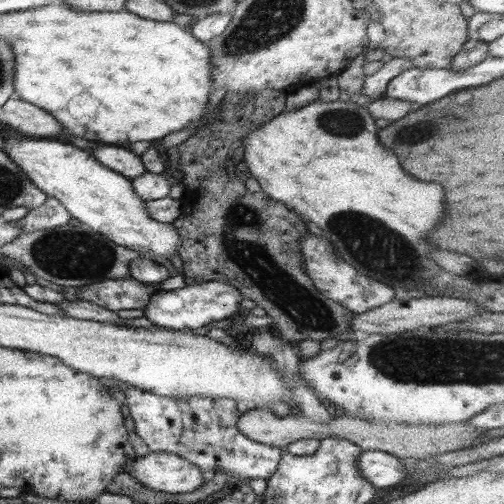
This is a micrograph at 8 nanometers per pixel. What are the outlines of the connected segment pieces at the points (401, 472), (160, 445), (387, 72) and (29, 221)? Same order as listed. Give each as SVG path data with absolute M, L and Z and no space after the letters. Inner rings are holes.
M362 450L356 460L358 471L376 488L390 488L402 482L408 473L402 459L386 451Z
M117 383L126 398L125 413L134 420L134 430L152 452L174 453L200 467L202 472L230 472L233 478L270 478L280 462L282 450L254 442L236 427L241 413L232 398L204 396L164 398L128 383Z
M394 58L380 66L374 74L364 78L364 86L360 94L368 96L370 100L378 100L385 96L388 84L404 70L411 68L411 61L404 58Z
M48 197L44 204L30 209L26 216L14 221L13 224L18 224L22 228L22 233L28 234L34 230L64 226L70 217L70 213L58 198Z

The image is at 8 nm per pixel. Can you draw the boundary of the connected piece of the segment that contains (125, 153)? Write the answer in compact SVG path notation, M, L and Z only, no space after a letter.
M100 143L90 150L92 157L100 161L102 165L117 174L122 174L127 180L132 181L139 175L145 174L146 167L140 156L137 156L128 146Z

